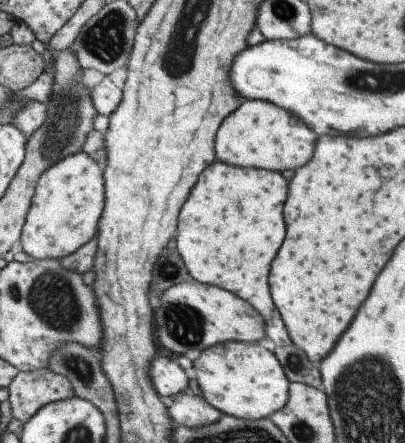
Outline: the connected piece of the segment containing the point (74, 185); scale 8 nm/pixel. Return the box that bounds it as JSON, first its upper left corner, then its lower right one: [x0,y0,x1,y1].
[17,150,103,259]

